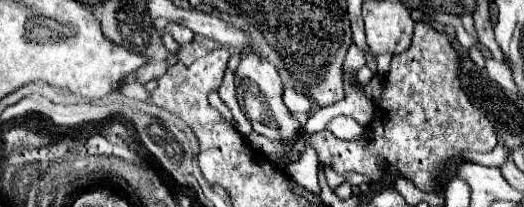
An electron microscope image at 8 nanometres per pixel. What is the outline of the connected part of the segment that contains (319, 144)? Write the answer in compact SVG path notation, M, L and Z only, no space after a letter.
M420 21L414 29L410 49L392 57L386 87L382 99L376 103L378 111L370 125L372 137L346 143L330 131L306 133L300 129L298 135L318 153L320 165L334 169L338 175L360 171L378 179L378 163L388 161L390 167L396 167L402 177L410 179L418 189L436 191L440 187L438 177L444 171L446 159L464 149L492 151L498 143L490 121L462 91L456 69L458 59L448 37Z

